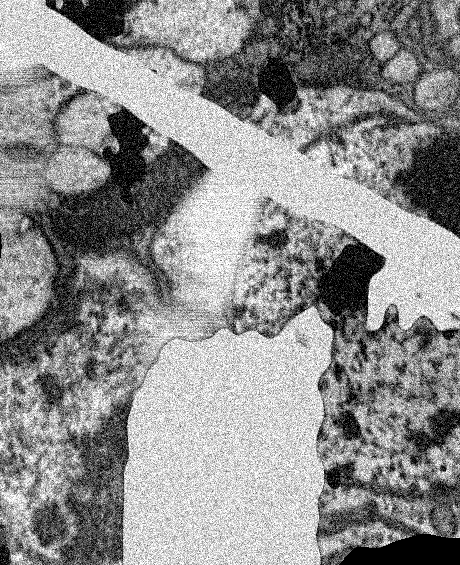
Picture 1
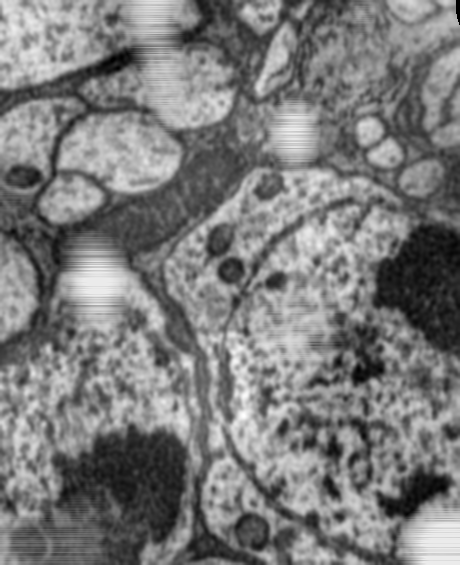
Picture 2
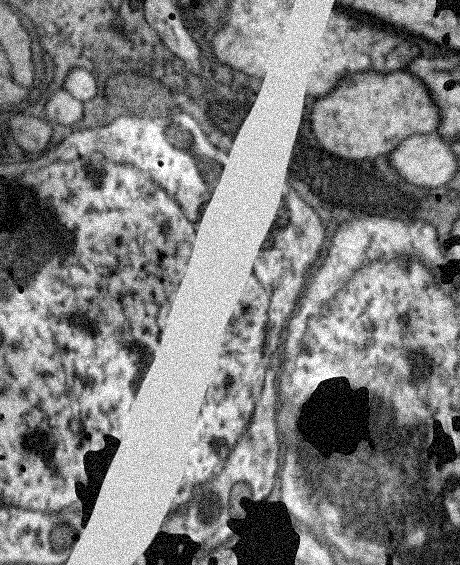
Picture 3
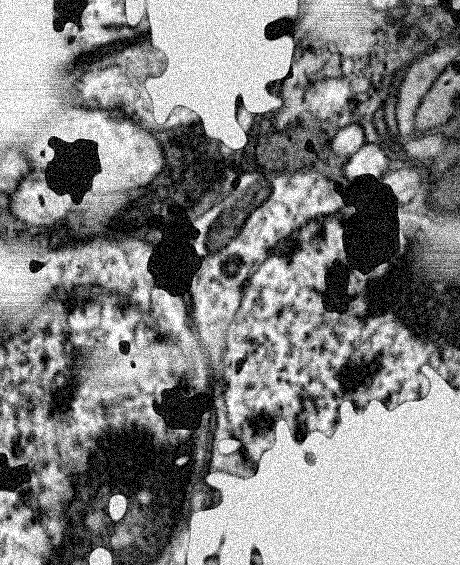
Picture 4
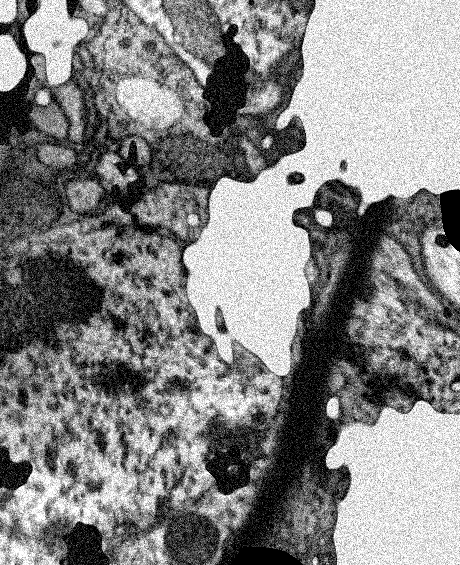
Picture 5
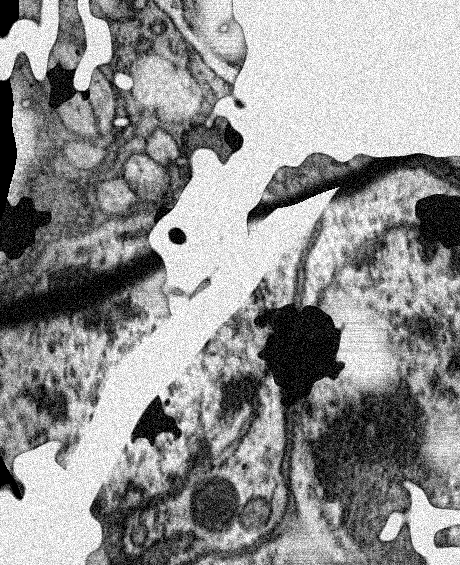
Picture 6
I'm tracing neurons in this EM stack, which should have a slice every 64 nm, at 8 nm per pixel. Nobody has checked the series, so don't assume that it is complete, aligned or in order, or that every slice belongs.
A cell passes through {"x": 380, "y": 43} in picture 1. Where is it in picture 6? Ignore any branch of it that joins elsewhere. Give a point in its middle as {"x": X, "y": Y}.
{"x": 166, "y": 150}

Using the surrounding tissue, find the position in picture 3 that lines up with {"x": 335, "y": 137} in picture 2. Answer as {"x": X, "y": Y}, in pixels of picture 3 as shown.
{"x": 104, "y": 86}

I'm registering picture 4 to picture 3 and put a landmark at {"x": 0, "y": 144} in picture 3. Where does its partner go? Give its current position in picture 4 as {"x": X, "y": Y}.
{"x": 442, "y": 192}

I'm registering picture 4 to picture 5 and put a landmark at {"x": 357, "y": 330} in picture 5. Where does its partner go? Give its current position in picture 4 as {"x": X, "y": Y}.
{"x": 72, "y": 342}

